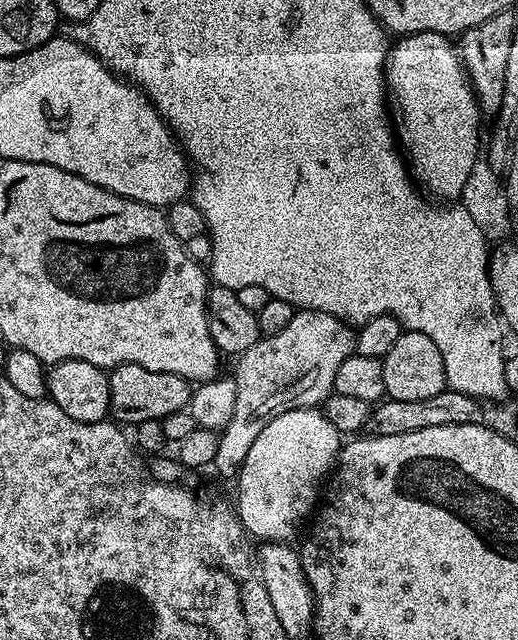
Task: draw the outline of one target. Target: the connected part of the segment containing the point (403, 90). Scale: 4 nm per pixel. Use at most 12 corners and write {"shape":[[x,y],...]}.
{"shape":[[442,33],[390,46],[397,137],[432,198],[463,196],[479,98]]}

